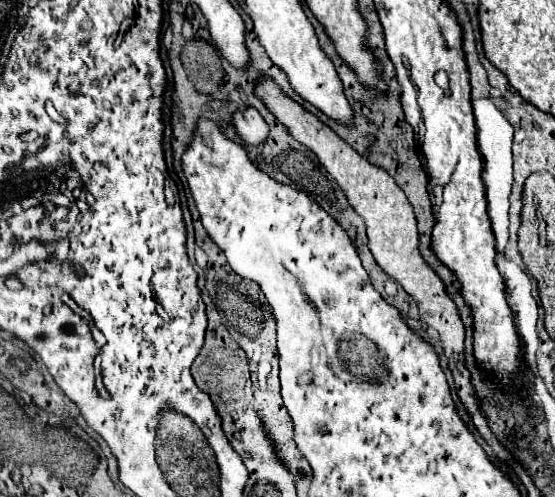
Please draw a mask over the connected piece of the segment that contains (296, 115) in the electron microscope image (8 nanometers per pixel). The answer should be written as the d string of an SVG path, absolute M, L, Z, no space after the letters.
M259 77L257 85L255 85L255 95L265 103L265 107L275 115L275 119L289 131L289 135L293 139L297 139L299 143L303 143L305 147L313 149L313 153L319 157L319 163L325 167L325 171L337 181L337 185L343 189L343 193L347 195L349 205L357 211L357 215L363 217L365 225L367 225L367 237L369 237L369 249L377 261L377 265L391 277L395 279L415 301L419 311L423 313L423 319L431 319L433 313L437 311L437 333L441 335L441 343L445 349L445 357L449 359L449 369L453 373L455 379L455 389L457 395L461 399L461 403L465 405L465 409L469 411L477 431L483 435L483 439L489 443L489 447L495 451L495 455L503 461L511 465L511 455L497 443L495 435L489 431L487 427L487 419L479 413L479 405L477 399L473 395L471 383L469 383L469 371L465 367L465 359L463 359L463 337L465 337L465 329L461 323L461 317L457 313L455 303L447 297L445 293L445 285L443 281L435 275L435 271L423 261L421 253L419 253L419 235L417 235L417 219L413 213L411 203L407 201L405 193L401 191L401 187L393 181L393 177L369 163L363 155L359 155L349 143L345 143L343 139L339 139L339 135L327 127L317 115L309 113L301 103L293 101L291 97L287 97L287 93L283 93L283 89L269 77Z

